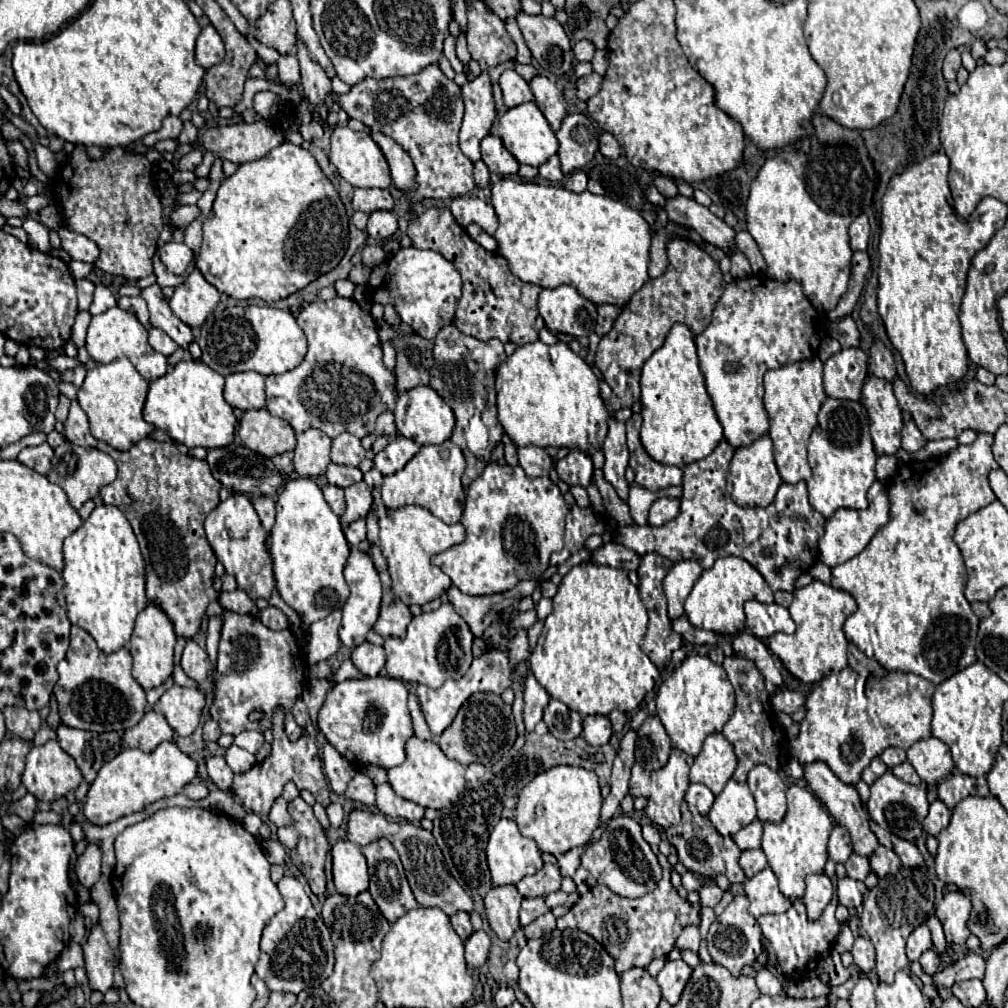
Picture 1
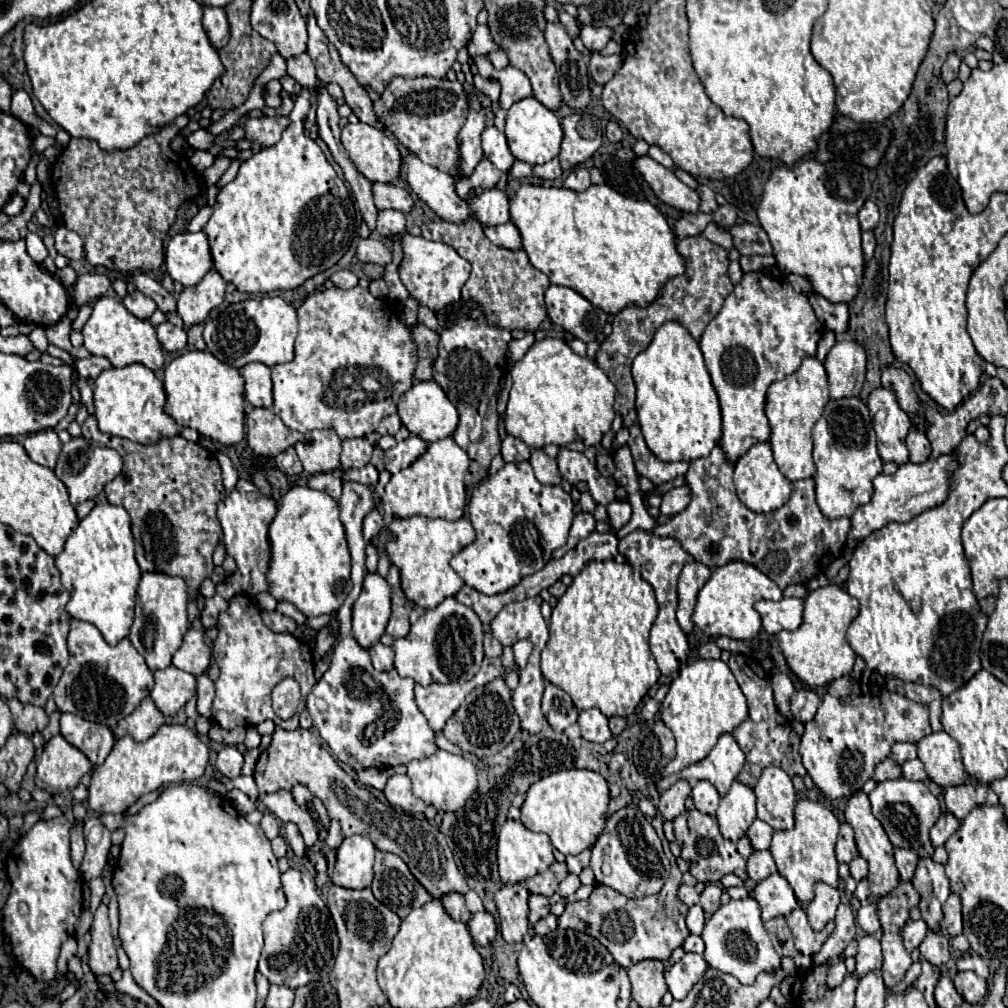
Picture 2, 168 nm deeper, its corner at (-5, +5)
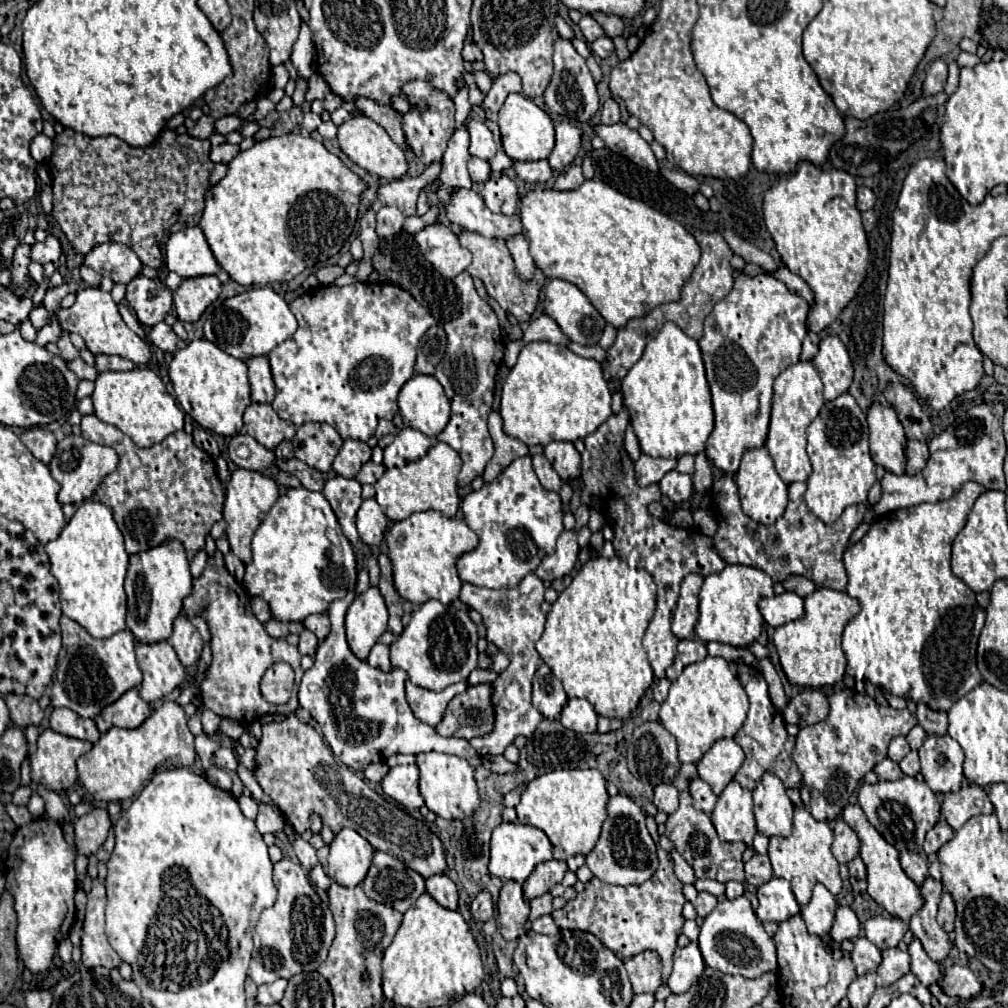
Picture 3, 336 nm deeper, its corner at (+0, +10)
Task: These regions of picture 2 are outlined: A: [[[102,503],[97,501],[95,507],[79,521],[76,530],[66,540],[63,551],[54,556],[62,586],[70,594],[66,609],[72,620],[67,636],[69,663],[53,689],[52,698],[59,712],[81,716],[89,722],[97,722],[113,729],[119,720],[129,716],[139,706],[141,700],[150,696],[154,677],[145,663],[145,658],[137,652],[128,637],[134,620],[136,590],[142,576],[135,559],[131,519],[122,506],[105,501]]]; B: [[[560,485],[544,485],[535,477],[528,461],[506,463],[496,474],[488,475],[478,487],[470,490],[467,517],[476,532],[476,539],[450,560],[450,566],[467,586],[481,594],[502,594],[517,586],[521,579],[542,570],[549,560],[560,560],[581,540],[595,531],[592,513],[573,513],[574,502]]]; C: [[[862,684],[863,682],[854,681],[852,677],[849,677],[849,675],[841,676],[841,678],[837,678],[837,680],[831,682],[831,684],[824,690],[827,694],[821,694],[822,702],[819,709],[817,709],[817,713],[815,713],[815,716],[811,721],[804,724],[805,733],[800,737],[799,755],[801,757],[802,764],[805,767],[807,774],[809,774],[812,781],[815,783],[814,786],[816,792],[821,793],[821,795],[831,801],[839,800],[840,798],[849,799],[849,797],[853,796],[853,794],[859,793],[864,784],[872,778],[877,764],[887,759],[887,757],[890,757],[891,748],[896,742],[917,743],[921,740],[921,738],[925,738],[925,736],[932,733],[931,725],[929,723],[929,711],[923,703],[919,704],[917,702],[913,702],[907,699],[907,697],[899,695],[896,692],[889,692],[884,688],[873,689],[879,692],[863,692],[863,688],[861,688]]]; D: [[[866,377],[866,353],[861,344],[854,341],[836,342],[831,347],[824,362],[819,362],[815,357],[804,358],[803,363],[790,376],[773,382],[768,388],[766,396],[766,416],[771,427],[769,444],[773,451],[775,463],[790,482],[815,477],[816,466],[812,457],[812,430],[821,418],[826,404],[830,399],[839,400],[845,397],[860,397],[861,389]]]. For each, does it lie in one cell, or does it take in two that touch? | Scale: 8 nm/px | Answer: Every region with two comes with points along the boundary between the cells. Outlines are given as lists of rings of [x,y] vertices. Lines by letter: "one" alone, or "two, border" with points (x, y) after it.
A: two, border (72, 619), (88, 621), (108, 643), (114, 644), (123, 637), (127, 637)
B: two, border (575, 515), (569, 526), (566, 541), (551, 554), (552, 558)
C: one
D: two, border (822, 363), (826, 372), (830, 398)

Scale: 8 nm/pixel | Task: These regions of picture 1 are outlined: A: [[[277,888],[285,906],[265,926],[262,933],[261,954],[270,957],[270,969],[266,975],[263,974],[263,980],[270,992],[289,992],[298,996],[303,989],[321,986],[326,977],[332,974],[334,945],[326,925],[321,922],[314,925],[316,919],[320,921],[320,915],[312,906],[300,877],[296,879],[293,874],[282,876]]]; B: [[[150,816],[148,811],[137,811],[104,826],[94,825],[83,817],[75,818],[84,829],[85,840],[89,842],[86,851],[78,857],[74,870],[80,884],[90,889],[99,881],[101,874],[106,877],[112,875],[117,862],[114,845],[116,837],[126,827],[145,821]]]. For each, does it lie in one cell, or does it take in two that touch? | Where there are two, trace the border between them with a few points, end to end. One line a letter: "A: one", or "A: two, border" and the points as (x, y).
A: one
B: two, border (89, 843), (95, 844), (101, 852), (101, 873)

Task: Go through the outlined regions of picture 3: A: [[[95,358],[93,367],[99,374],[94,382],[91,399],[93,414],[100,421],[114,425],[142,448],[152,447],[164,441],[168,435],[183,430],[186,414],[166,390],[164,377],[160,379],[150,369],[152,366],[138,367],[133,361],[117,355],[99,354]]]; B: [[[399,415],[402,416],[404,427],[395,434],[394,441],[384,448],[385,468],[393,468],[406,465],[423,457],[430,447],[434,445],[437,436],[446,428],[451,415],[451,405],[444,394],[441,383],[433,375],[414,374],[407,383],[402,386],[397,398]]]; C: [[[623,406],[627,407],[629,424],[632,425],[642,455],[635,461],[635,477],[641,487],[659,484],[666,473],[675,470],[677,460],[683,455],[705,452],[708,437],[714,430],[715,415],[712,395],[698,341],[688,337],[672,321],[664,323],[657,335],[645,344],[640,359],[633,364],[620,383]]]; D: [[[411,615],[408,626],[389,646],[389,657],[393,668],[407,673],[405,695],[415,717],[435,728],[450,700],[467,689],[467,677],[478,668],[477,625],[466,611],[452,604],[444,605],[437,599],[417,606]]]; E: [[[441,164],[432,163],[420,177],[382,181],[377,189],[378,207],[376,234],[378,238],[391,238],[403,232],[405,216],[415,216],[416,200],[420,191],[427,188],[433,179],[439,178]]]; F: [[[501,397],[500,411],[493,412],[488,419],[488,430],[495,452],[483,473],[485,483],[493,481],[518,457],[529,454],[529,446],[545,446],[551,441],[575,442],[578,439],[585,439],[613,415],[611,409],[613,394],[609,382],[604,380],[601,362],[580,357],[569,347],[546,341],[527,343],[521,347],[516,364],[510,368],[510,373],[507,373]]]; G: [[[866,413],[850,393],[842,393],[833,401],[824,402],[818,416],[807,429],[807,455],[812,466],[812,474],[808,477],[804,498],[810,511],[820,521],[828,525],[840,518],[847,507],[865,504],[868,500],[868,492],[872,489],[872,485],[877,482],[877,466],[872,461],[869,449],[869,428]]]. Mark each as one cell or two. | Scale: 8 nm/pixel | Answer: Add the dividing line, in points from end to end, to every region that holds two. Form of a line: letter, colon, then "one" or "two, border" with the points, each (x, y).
A: two, border (136, 366), (128, 370), (106, 370), (99, 373)
B: two, border (404, 426), (416, 428), (435, 439)
C: two, border (642, 453), (654, 457), (677, 459)
D: two, border (407, 679), (419, 686), (432, 690), (440, 690), (460, 680), (466, 680)
E: two, border (380, 204), (396, 206), (405, 215)
F: two, border (499, 412), (503, 430), (511, 436), (519, 438), (528, 446)
G: one

